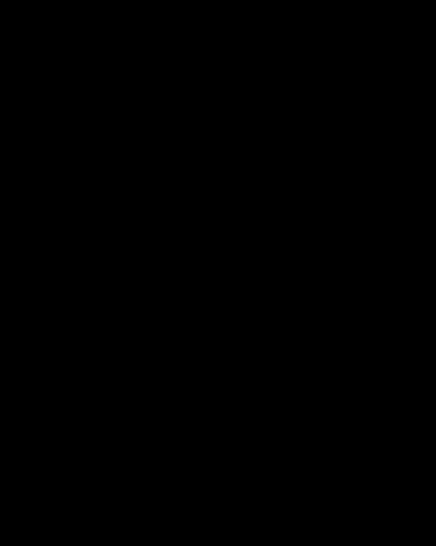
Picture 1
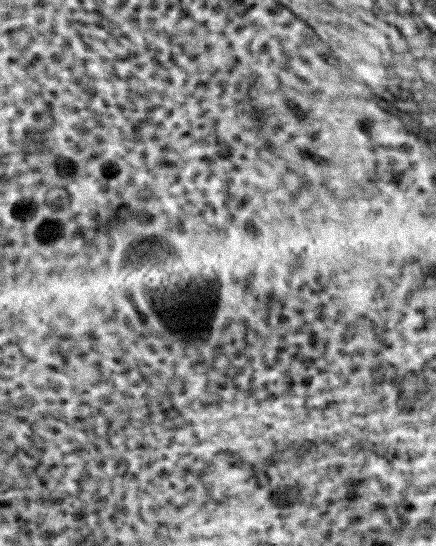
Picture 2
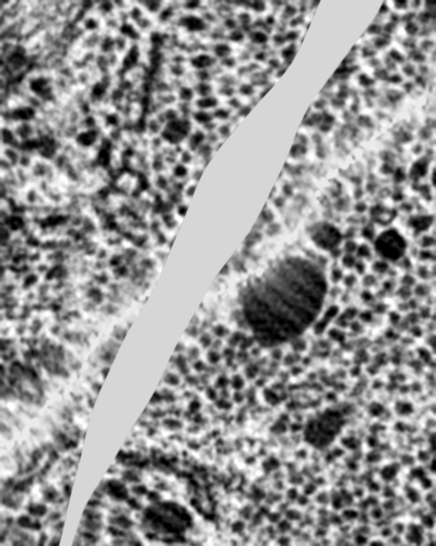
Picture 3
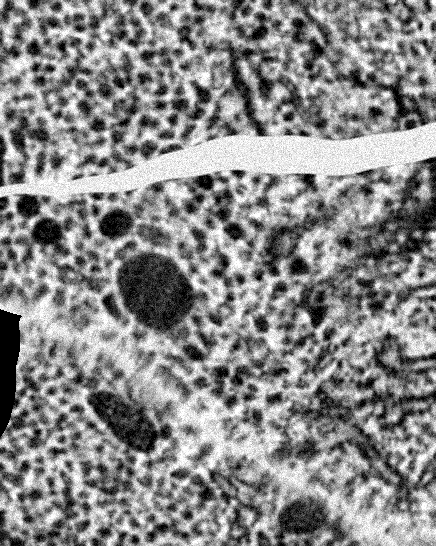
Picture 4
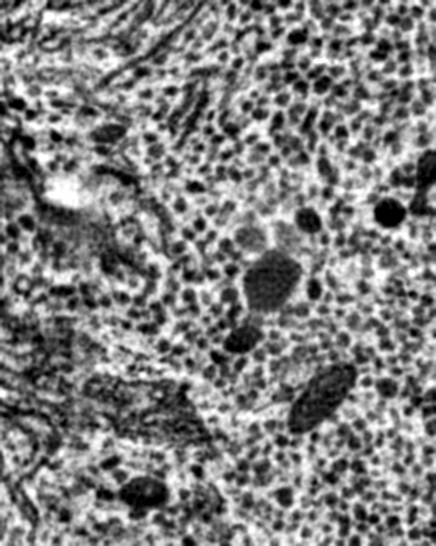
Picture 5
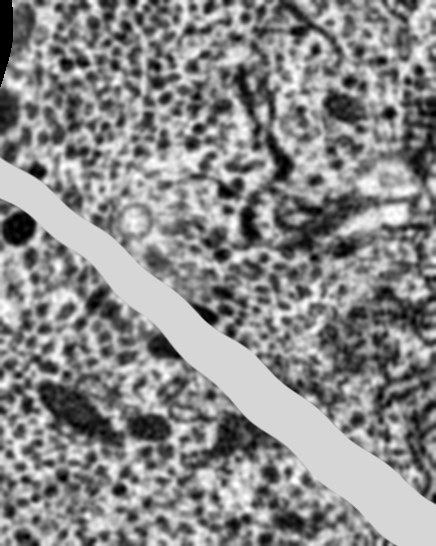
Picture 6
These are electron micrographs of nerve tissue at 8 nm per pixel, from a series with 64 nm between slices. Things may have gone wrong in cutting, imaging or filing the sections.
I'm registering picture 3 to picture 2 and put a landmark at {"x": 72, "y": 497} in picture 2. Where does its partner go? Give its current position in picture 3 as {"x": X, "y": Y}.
{"x": 396, "y": 531}

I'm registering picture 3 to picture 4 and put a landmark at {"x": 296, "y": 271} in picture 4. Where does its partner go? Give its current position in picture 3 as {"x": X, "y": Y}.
{"x": 125, "y": 239}

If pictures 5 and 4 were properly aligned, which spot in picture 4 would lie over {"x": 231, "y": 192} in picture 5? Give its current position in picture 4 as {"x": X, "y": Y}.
{"x": 195, "y": 205}

